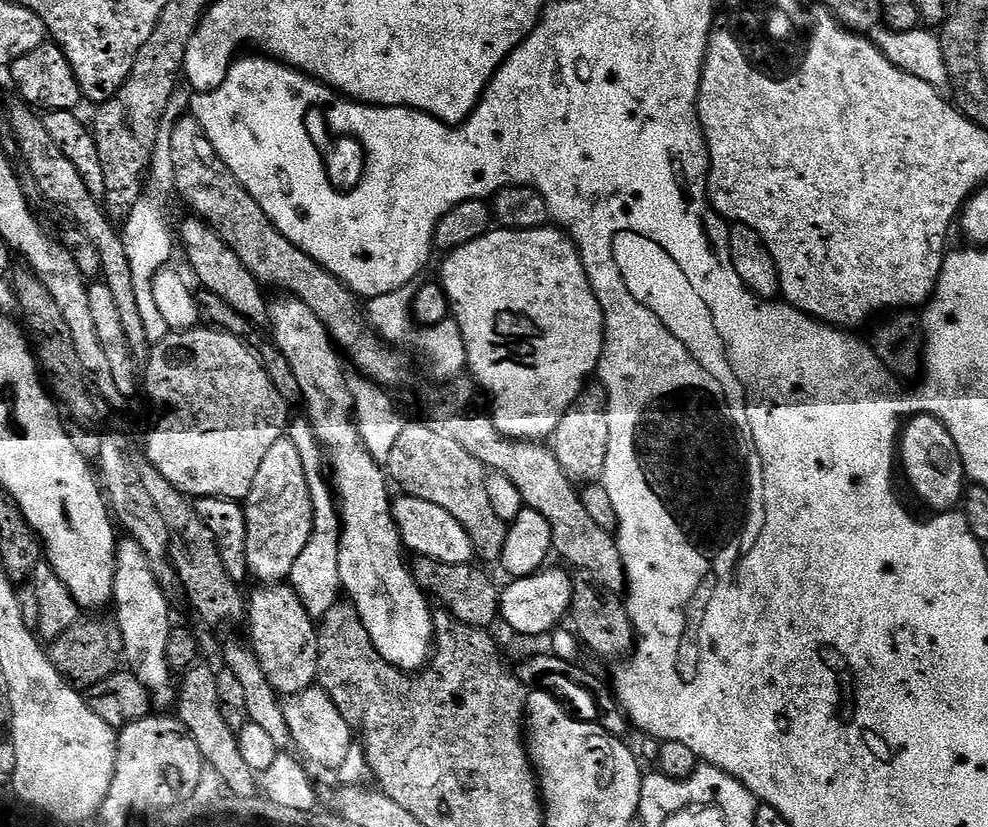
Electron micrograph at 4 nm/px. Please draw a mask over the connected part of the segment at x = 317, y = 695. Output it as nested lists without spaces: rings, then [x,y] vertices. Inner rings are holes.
[[[313,686],[297,696],[287,697],[283,706],[286,726],[290,726],[293,745],[297,751],[301,751],[298,752],[309,765],[317,764],[320,768],[335,770],[342,766],[342,762],[346,762],[346,754],[350,754],[354,747],[354,729],[340,713],[338,706],[334,706],[331,698],[324,693],[323,688]]]

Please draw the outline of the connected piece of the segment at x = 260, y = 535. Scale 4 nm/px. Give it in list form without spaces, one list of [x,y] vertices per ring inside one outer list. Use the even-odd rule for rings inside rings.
[[[285,438],[270,446],[258,475],[254,477],[254,486],[242,505],[246,522],[246,562],[249,573],[253,577],[256,575],[261,585],[287,581],[294,570],[294,562],[298,562],[302,550],[306,550],[306,542],[310,542],[314,522],[310,486],[306,486],[306,470],[302,470],[302,457],[298,455],[292,440]]]

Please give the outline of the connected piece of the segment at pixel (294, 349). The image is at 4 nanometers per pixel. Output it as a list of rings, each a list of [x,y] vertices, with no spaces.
[[[284,294],[279,298],[281,300],[273,299],[268,306],[267,319],[270,324],[272,320],[270,340],[286,358],[286,362],[290,362],[294,378],[298,378],[302,408],[308,411],[306,419],[312,425],[312,430],[316,433],[316,438],[320,441],[321,449],[326,453],[326,460],[330,465],[330,476],[334,481],[334,495],[338,501],[340,518],[338,578],[343,595],[347,603],[353,604],[356,608],[358,618],[362,618],[362,626],[366,626],[366,634],[370,634],[374,650],[378,650],[378,654],[382,654],[382,658],[386,658],[390,666],[401,668],[404,672],[419,672],[431,660],[434,651],[436,639],[434,608],[424,589],[418,586],[413,569],[409,565],[408,568],[404,565],[406,549],[392,513],[394,496],[388,493],[389,477],[385,469],[368,453],[360,437],[360,431],[356,428],[350,386],[346,380],[344,382],[344,370],[340,366],[341,353],[334,347],[328,328],[322,326],[318,316],[296,296]]]

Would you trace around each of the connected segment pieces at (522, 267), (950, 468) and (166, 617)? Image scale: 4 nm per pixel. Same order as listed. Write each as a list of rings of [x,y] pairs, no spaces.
[[[545,226],[534,230],[510,230],[509,228],[497,227],[490,230],[484,236],[474,238],[474,242],[466,242],[466,246],[455,248],[453,252],[443,257],[444,265],[440,268],[438,283],[444,289],[448,299],[451,319],[456,321],[458,330],[462,330],[462,338],[466,346],[466,358],[468,359],[467,371],[484,387],[486,395],[492,399],[490,415],[494,426],[504,436],[511,440],[531,440],[533,442],[547,441],[554,434],[558,422],[570,410],[570,406],[580,393],[585,391],[588,379],[593,379],[594,373],[600,367],[600,359],[604,353],[604,311],[590,286],[590,278],[582,266],[580,251],[576,243],[567,232],[555,227]]]
[[[914,416],[903,425],[898,437],[898,464],[904,467],[904,476],[912,487],[912,492],[928,508],[933,508],[933,513],[948,514],[952,507],[963,501],[966,491],[966,477],[962,458],[958,454],[958,446],[954,446],[954,438],[950,438],[950,430],[942,426],[942,422],[933,416]]]
[[[131,538],[121,539],[116,545],[116,585],[112,600],[116,604],[114,619],[122,634],[123,663],[127,671],[136,676],[142,686],[146,686],[157,709],[171,709],[177,703],[177,689],[174,680],[172,684],[174,673],[166,658],[166,646],[170,643],[174,627],[172,608],[168,605],[170,596],[162,590],[158,578],[154,578],[154,570],[150,570],[150,562],[142,546]]]

